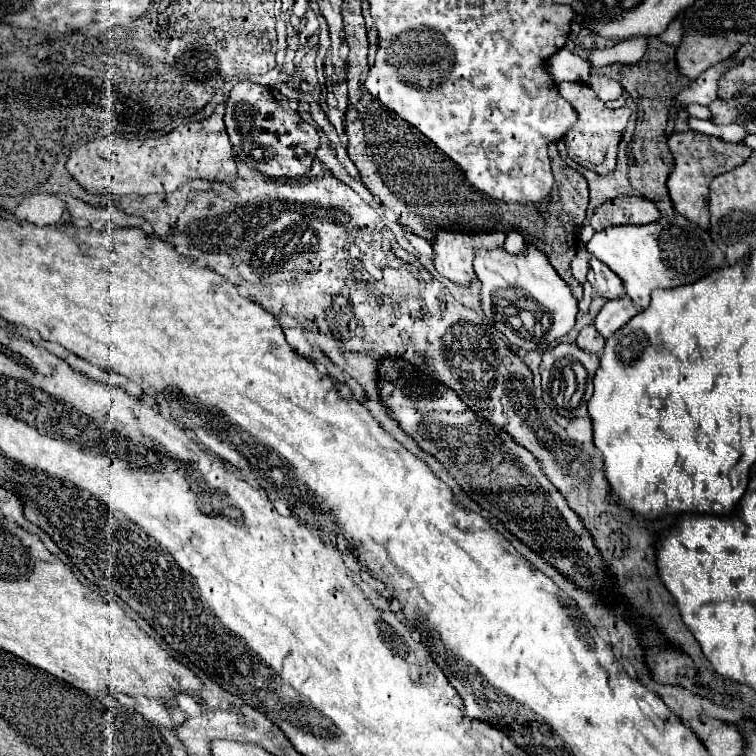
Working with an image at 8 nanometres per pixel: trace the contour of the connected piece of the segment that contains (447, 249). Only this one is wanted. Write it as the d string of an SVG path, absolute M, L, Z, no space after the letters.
M437 232L433 242L435 268L441 276L457 286L469 288L475 282L473 256L479 248L503 248L505 234L459 234L459 232Z

